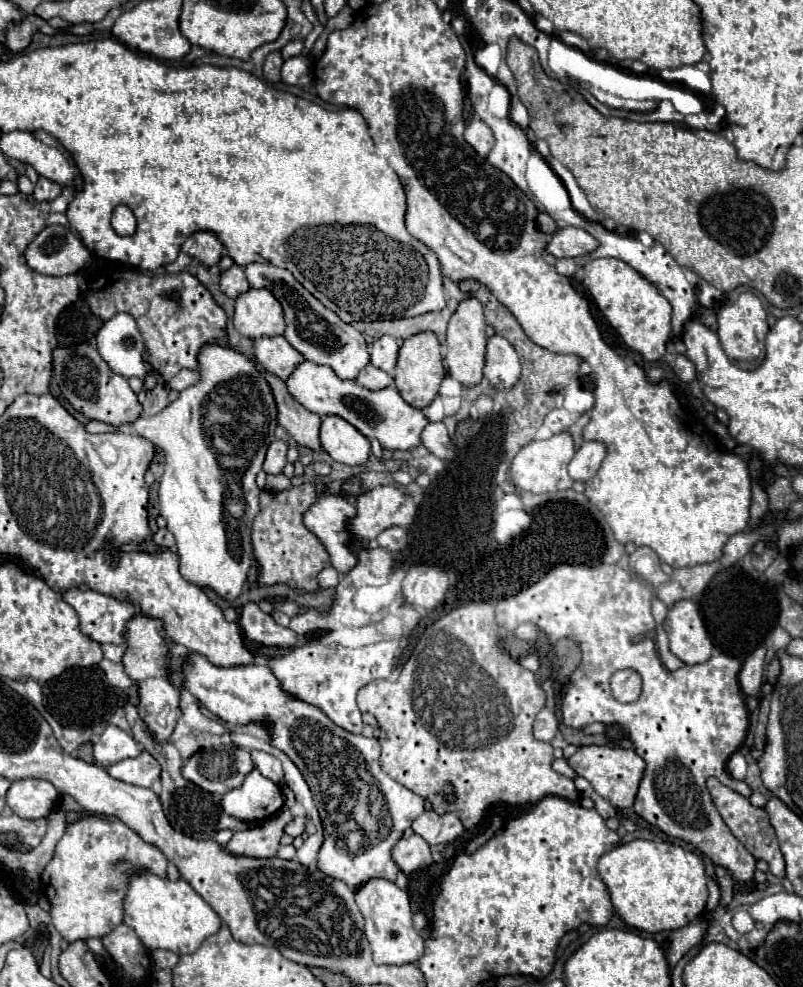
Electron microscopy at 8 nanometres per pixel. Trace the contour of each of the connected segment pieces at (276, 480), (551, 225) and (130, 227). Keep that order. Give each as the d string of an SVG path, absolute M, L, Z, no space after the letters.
M276 474L276 476L266 478L266 490L280 492L280 490L288 490L288 488L292 488L292 484L284 474Z
M540 212L538 214L538 218L536 218L536 222L538 222L538 228L544 232L544 234L554 234L556 232L556 222L546 214L546 212Z
M116 206L112 212L112 228L120 234L120 236L130 236L136 230L136 218L132 214L132 210L128 206Z

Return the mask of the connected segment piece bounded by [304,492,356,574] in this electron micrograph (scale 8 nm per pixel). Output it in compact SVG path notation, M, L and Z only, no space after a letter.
M318 494L316 502L304 512L304 526L318 536L318 540L326 546L332 566L346 574L356 562L356 554L344 546L348 542L348 534L344 534L344 518L352 518L354 504L340 494Z

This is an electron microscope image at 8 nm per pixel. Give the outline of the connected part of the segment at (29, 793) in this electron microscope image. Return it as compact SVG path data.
M14 780L6 792L6 804L20 818L38 820L58 806L58 792L48 780Z

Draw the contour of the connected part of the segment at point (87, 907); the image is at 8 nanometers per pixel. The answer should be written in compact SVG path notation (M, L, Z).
M84 816L70 824L56 844L56 852L42 872L42 888L52 904L52 922L66 942L102 938L124 920L124 898L128 882L138 872L152 872L166 878L166 856L144 842L120 820L106 822L98 816Z

